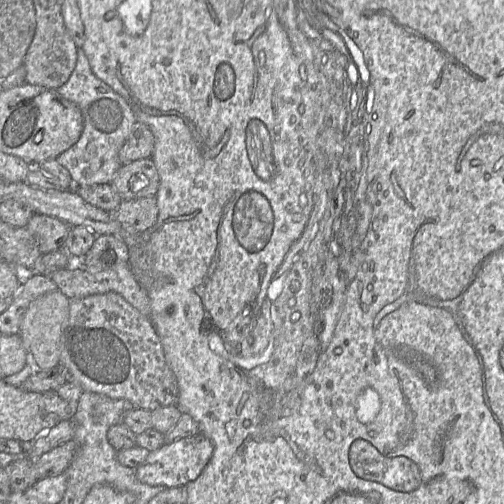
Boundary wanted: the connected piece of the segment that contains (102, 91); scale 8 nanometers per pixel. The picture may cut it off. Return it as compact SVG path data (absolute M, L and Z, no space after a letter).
M82 48L77 50L76 66L71 76L56 90L79 107L84 121L79 140L61 153L56 160L68 170L74 186L111 183L122 166L119 151L136 122L131 107L112 87L94 75Z

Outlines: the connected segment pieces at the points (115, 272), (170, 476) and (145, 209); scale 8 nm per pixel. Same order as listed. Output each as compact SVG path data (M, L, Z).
M128 263L120 264L111 269L98 272L90 272L78 264L71 264L65 269L52 272L49 277L57 285L57 289L68 299L84 298L95 294L115 292L121 295L129 304L131 304L144 316L150 316L151 307L148 295L135 279Z
M201 433L165 443L158 450L149 453L146 460L135 469L135 475L138 481L151 486L162 486L165 489L186 486L201 475L213 451L213 443Z
M156 196L124 200L112 212L112 215L125 228L144 232L157 221L158 206Z

